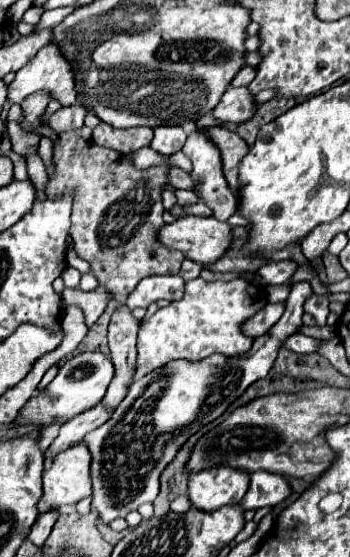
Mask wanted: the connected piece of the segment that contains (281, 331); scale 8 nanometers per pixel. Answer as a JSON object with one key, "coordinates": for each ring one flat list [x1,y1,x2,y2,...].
{"coordinates":[[308,281,290,285,286,311,280,321,266,335,256,337,250,351,240,357,214,353,204,361,170,361,132,383,128,397,118,405,114,415,84,439,92,455,92,509,98,511,98,519,104,525,112,523,112,519,126,517,142,503,154,501,160,471,174,459,186,439,200,425,220,417,248,385,268,375,282,341,302,325,304,303,310,295,314,291]]}

